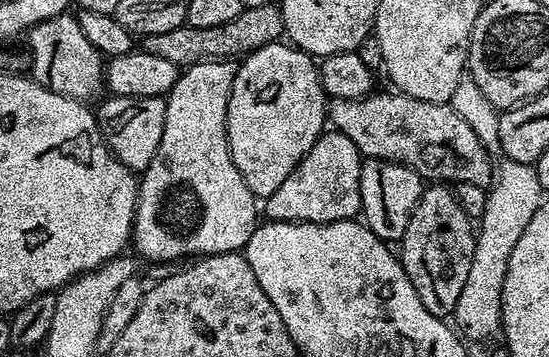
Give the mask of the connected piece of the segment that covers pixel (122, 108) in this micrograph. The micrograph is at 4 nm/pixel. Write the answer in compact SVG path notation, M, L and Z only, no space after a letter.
M117 97L101 100L95 110L96 122L110 152L126 168L140 175L158 155L158 143L162 143L162 127L166 127L166 100L164 97Z

